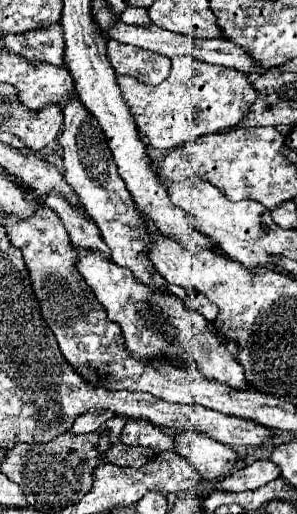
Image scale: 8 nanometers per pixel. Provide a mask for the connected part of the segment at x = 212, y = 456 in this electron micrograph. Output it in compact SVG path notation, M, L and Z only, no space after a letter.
M188 430L174 435L175 451L188 458L188 462L202 474L204 482L214 482L228 476L234 468L234 460L238 454L212 438L204 438L204 434L196 434L196 430Z

